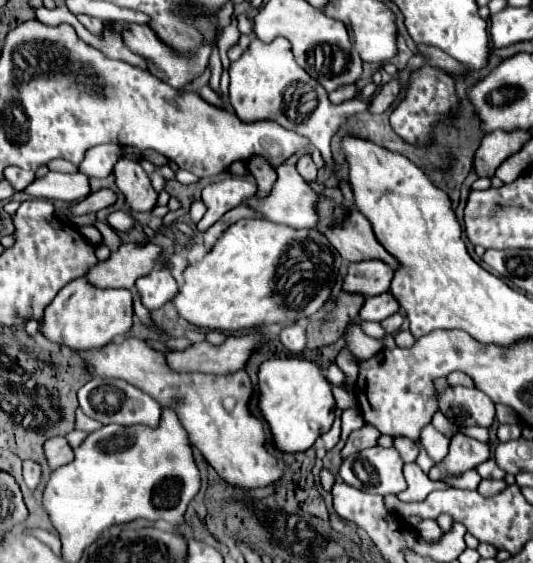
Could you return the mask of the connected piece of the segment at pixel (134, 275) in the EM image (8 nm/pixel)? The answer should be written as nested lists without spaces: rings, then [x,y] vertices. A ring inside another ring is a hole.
[[[122,245],[116,253],[112,253],[106,261],[92,265],[84,279],[100,289],[106,287],[122,287],[132,289],[138,277],[144,277],[152,271],[160,255],[160,247],[146,245]]]

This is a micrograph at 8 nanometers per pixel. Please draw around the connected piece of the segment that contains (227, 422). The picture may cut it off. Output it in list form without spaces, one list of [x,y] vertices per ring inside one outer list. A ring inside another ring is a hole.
[[[132,337],[80,355],[88,361],[92,375],[124,379],[144,393],[150,393],[160,407],[174,409],[192,447],[206,457],[224,481],[240,487],[266,487],[282,477],[284,465],[264,449],[264,421],[254,419],[248,413],[246,405],[252,395],[252,383],[246,371],[240,369],[230,375],[174,373],[166,369],[164,353],[154,351],[144,341]]]

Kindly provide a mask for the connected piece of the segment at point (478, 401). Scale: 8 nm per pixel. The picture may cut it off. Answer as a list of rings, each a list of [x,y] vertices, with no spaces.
[[[446,387],[438,395],[438,409],[460,427],[490,427],[494,421],[494,401],[480,389]]]

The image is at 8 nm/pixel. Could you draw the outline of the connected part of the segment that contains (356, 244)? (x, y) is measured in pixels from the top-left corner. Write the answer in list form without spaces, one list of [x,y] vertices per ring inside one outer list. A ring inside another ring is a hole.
[[[324,199],[324,201],[320,201],[318,211],[322,213],[322,221],[318,221],[318,229],[330,239],[330,243],[336,247],[336,251],[344,259],[348,259],[348,261],[380,259],[392,271],[396,271],[400,267],[400,263],[378,243],[378,239],[372,231],[372,225],[366,221],[366,217],[362,217],[362,213],[352,209],[348,219],[342,225],[334,227],[332,225],[334,203],[330,199]]]

